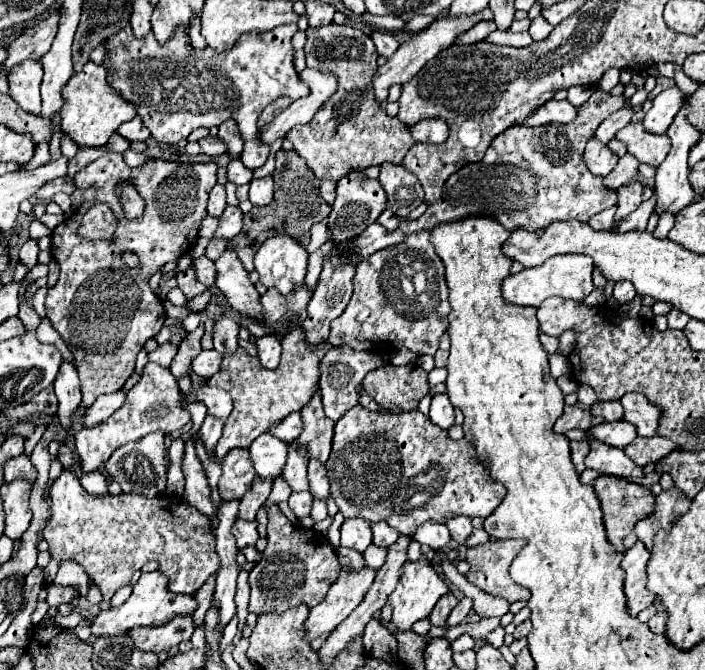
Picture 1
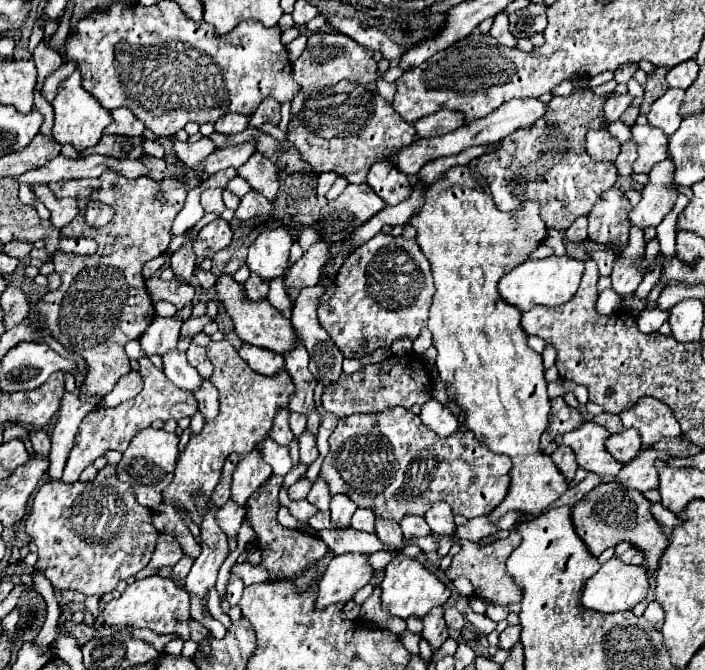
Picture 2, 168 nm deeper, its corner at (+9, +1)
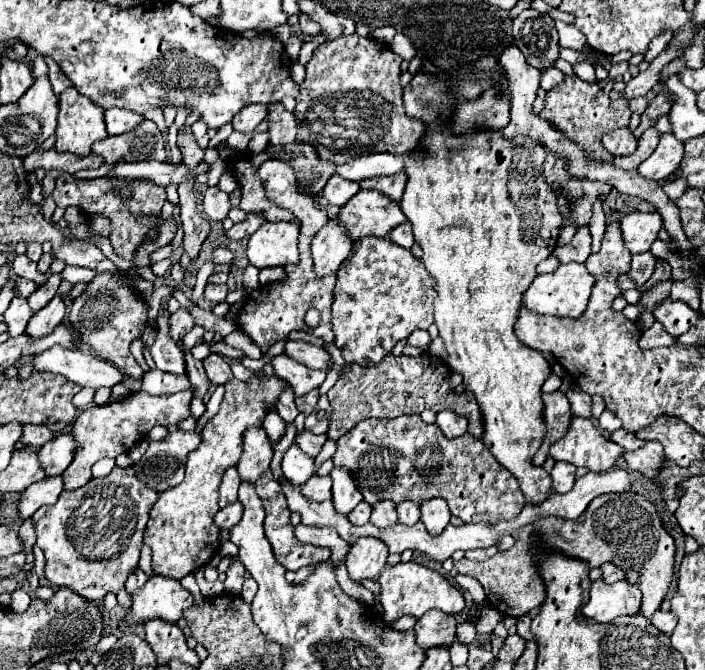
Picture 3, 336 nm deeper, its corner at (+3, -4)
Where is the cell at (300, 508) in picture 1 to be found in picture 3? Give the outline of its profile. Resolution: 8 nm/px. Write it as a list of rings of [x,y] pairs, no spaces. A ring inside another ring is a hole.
[[[314,475],[308,483],[302,485],[302,491],[304,491],[304,497],[308,497],[312,501],[332,499],[332,479]]]

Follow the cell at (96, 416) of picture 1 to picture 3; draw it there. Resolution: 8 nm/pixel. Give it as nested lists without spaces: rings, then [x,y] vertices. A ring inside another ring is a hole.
[[[160,369],[146,371],[142,379],[142,391],[148,395],[166,395],[166,393],[178,393],[186,389],[194,391],[194,387],[188,383],[188,377],[164,373]]]

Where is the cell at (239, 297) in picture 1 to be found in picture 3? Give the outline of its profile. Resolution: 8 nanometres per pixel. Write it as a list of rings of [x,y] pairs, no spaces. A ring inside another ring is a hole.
[[[288,341],[286,343],[286,355],[300,361],[302,365],[306,365],[308,369],[320,369],[326,371],[328,363],[330,363],[330,355],[326,353],[324,347],[316,347],[304,341]]]

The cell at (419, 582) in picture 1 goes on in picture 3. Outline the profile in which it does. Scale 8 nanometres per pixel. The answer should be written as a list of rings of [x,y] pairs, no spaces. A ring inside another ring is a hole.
[[[414,561],[408,563],[398,563],[394,567],[386,567],[380,577],[380,603],[384,607],[384,621],[392,623],[402,615],[412,615],[412,617],[422,617],[428,609],[440,609],[444,613],[456,615],[464,609],[464,597],[462,593],[450,585],[438,571],[422,567]]]

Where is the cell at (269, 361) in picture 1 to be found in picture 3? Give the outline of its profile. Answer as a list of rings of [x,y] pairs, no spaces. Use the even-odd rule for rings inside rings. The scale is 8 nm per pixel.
[[[284,353],[274,357],[272,365],[274,365],[276,375],[290,383],[296,397],[306,395],[308,391],[320,387],[324,383],[324,379],[326,379],[326,371],[312,371],[312,369],[304,367],[302,363],[286,357]]]

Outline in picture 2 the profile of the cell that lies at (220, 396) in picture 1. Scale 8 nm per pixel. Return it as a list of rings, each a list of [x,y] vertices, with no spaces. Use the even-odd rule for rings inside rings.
[[[172,350],[170,354],[162,356],[162,362],[164,362],[164,374],[180,390],[186,390],[186,392],[194,394],[202,386],[202,376],[188,364],[186,354],[180,354],[178,350]]]

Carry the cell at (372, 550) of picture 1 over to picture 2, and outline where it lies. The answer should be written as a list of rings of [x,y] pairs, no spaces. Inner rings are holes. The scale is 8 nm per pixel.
[[[372,552],[372,554],[368,554],[368,562],[370,562],[370,566],[372,568],[384,568],[390,560],[392,560],[394,556],[390,554],[390,552]]]

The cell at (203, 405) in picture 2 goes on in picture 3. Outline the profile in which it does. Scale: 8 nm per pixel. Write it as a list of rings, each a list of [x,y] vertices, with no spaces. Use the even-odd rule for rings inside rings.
[[[178,341],[178,347],[182,349],[184,359],[186,359],[186,375],[188,375],[190,383],[196,387],[194,397],[202,399],[202,397],[206,395],[206,391],[208,391],[208,383],[210,383],[208,377],[206,377],[206,371],[204,371],[204,365],[202,365],[202,361],[198,361],[198,359],[192,357],[192,351],[186,349],[186,347],[182,345],[182,341]]]

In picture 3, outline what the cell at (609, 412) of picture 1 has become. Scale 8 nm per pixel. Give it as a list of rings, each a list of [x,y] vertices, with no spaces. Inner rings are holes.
[[[624,429],[614,431],[614,433],[610,435],[610,439],[612,439],[614,443],[618,443],[624,451],[634,451],[634,449],[644,447],[644,441],[642,441],[642,439],[638,439],[636,435],[632,435],[630,431],[624,431]]]

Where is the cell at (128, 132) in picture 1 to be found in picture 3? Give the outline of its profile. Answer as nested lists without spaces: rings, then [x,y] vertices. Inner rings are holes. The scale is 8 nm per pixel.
[[[110,107],[104,111],[104,121],[106,121],[108,135],[120,135],[124,131],[132,131],[132,127],[136,127],[136,123],[144,121],[144,117],[134,111],[128,111],[128,109]]]

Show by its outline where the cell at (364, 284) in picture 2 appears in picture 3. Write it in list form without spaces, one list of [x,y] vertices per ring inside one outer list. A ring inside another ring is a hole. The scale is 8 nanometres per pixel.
[[[388,237],[360,239],[352,255],[342,261],[336,277],[332,325],[336,335],[334,343],[342,349],[346,367],[352,363],[364,367],[376,365],[400,339],[406,339],[416,329],[428,329],[434,323],[434,279],[420,259],[412,257],[408,249],[398,247]]]

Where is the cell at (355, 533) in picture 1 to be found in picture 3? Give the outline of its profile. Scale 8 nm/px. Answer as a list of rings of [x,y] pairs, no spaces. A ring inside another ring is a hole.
[[[334,467],[330,471],[330,479],[334,481],[332,487],[334,507],[342,515],[348,515],[348,511],[352,511],[352,507],[356,507],[362,501],[362,493],[352,477],[352,471],[348,467]]]

